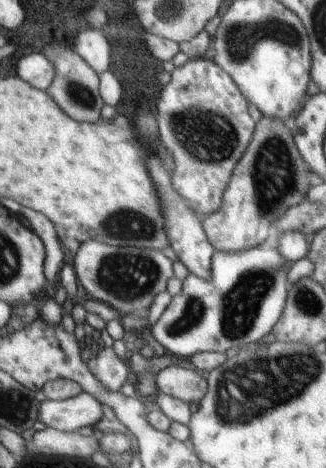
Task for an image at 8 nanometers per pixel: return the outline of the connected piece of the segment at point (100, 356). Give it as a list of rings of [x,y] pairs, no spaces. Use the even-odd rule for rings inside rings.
[[[105,346],[99,350],[87,363],[94,377],[112,391],[119,391],[123,383],[133,377],[130,367],[112,346]]]

